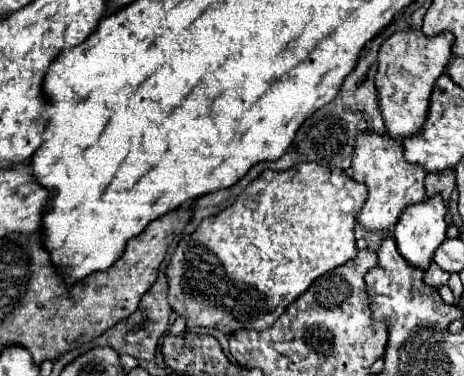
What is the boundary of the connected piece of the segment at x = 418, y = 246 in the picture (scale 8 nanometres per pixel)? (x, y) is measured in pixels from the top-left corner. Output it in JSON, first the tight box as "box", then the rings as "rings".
{"box":[393,195,447,271],"rings":[[[435,195],[431,199],[425,199],[423,203],[411,205],[401,213],[401,217],[395,225],[393,237],[395,237],[399,253],[403,255],[403,259],[411,267],[417,267],[417,269],[423,269],[423,271],[429,269],[429,265],[433,261],[433,255],[435,255],[435,249],[439,247],[439,243],[445,241],[445,229],[447,229],[445,213],[447,213],[447,207],[445,207],[445,203],[439,195]]]}

